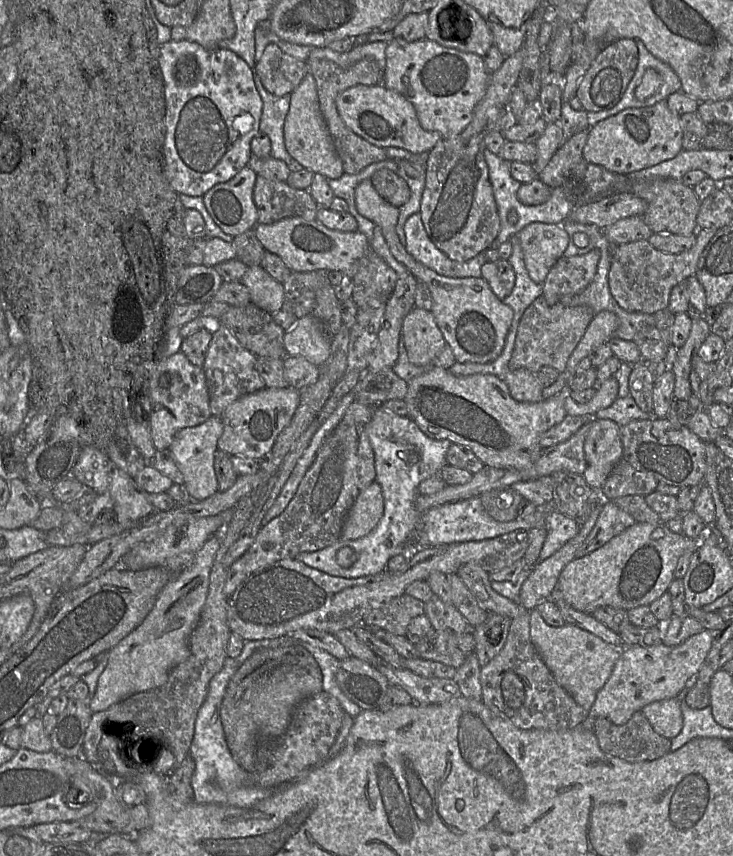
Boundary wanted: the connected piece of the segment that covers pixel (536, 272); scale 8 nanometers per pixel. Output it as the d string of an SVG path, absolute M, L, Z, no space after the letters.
M533 222L518 234L529 277L542 284L552 266L563 256L569 237L562 225Z

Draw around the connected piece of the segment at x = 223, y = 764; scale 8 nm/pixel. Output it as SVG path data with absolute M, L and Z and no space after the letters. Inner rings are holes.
M286 636L244 642L239 656L225 659L222 669L211 679L204 703L198 711L195 733L189 755L195 762L195 771L191 779L193 801L198 804L218 804L247 808L272 795L277 789L262 788L253 783L253 777L233 756L224 727L220 709L226 688L236 671L253 652L262 648L279 648L299 645L299 639Z

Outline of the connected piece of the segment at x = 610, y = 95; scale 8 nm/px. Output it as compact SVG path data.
M622 38L606 45L582 77L576 97L586 112L599 112L613 108L622 98L638 64L635 40Z

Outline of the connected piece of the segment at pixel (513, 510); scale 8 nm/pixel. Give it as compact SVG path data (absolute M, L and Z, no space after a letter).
M511 487L490 490L479 497L487 514L499 522L515 520L519 505L524 500Z

